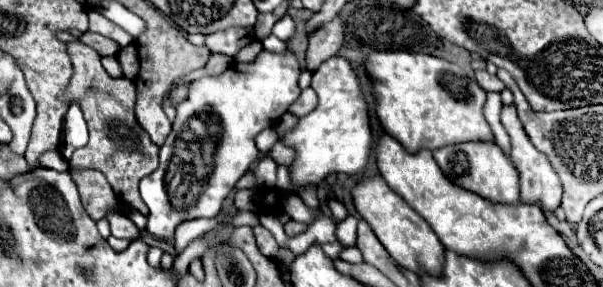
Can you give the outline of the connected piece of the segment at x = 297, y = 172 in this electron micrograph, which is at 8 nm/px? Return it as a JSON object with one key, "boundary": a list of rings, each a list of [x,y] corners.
{"boundary":[[[341,55],[327,59],[317,71],[313,71],[311,87],[319,97],[319,105],[309,115],[301,117],[297,127],[281,139],[285,145],[297,151],[297,157],[291,163],[293,181],[297,185],[307,185],[319,183],[329,173],[361,173],[371,155],[373,133],[369,125],[367,99],[353,65]]]}

